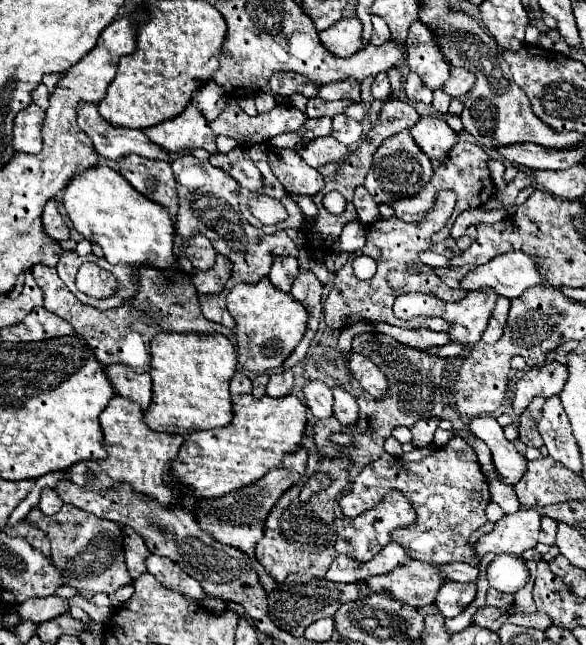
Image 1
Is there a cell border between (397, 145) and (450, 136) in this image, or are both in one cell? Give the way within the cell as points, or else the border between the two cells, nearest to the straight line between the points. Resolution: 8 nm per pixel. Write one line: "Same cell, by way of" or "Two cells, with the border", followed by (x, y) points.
Two cells, with the border (409, 129), (414, 142), (417, 142), (420, 150), (435, 165)

